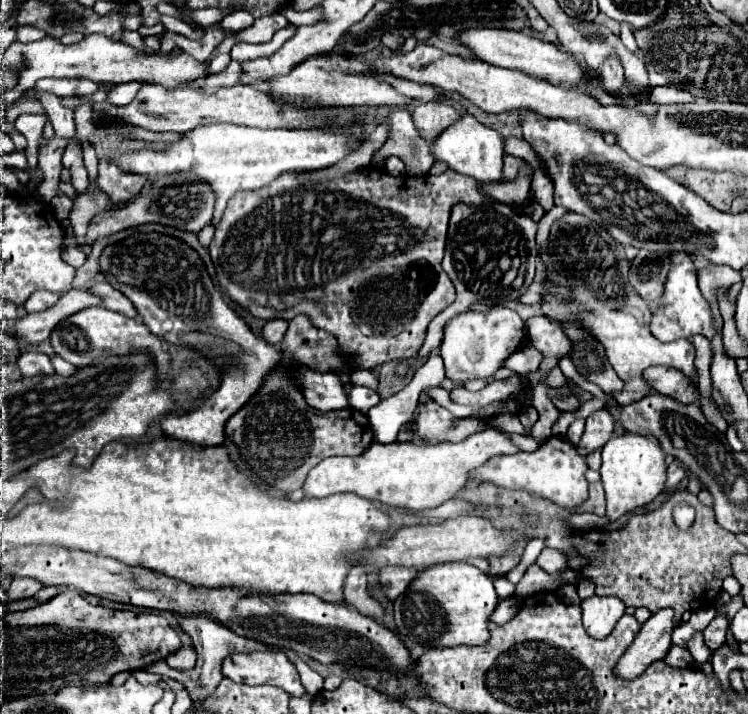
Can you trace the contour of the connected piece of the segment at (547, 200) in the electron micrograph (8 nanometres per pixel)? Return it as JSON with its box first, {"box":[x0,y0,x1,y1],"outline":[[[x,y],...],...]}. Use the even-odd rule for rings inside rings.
{"box":[531,168,555,212],"outline":[[[541,168],[535,170],[535,180],[531,186],[531,198],[535,198],[535,202],[539,202],[545,208],[545,212],[555,206],[553,204],[553,182],[545,174],[545,170],[541,170]]]}

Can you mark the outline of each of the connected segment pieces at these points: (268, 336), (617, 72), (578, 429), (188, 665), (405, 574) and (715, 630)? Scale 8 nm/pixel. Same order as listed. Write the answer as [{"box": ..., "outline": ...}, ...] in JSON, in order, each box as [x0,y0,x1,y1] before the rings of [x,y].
[{"box":[263,318,287,344],"outline":[[[273,318],[273,320],[267,320],[265,326],[263,326],[263,338],[269,342],[269,344],[277,344],[281,342],[283,334],[287,330],[287,320],[279,320],[279,318]]]},{"box":[601,54,623,94],"outline":[[[613,54],[601,64],[601,76],[603,86],[609,90],[609,94],[617,94],[617,90],[623,86],[623,66],[619,58],[613,58]]]},{"box":[567,420,585,444],"outline":[[[575,420],[571,426],[569,426],[569,432],[567,432],[567,438],[577,444],[583,436],[583,428],[585,428],[585,420]]]},{"box":[165,648,197,670],"outline":[[[179,648],[175,654],[169,654],[169,658],[165,658],[167,664],[175,670],[193,670],[197,661],[197,653],[193,648]]]},{"box":[379,566,419,600],"outline":[[[385,566],[379,570],[379,582],[385,588],[385,594],[395,600],[401,592],[409,588],[413,578],[419,574],[417,568],[405,568],[405,566]]]},{"box":[703,614,729,650],"outline":[[[717,614],[711,620],[711,624],[705,628],[705,632],[703,632],[707,648],[717,650],[719,646],[723,646],[725,644],[725,636],[727,636],[727,628],[729,628],[729,618],[725,614]]]}]

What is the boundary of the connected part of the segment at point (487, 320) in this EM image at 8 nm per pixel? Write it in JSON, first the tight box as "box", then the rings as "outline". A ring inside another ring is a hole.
{"box":[441,304,525,380],"outline":[[[503,304],[493,306],[489,314],[481,314],[475,310],[467,310],[457,314],[445,324],[443,342],[441,342],[441,358],[445,362],[445,374],[451,380],[473,380],[473,378],[489,378],[495,370],[503,366],[509,354],[517,350],[525,336],[525,324],[519,314]]]}

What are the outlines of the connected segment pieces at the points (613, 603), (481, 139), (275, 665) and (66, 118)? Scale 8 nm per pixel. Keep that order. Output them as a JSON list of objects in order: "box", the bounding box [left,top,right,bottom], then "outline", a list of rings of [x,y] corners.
[{"box":[581,596,625,638],"outline":[[[591,596],[581,600],[583,610],[583,626],[593,638],[605,638],[619,618],[625,614],[625,604],[617,598],[601,598]]]},{"box":[429,112,503,182],"outline":[[[461,112],[459,122],[451,124],[443,130],[433,142],[429,142],[429,150],[435,158],[435,162],[445,162],[451,170],[473,176],[479,182],[499,182],[501,180],[501,168],[503,168],[503,136],[495,130],[483,126],[477,122],[475,116],[469,112]]]},{"box":[223,652,305,696],"outline":[[[283,652],[233,654],[223,660],[223,676],[231,678],[233,682],[249,684],[249,686],[271,684],[271,686],[283,688],[289,696],[305,694],[297,668],[287,660]]]},{"box":[41,92,75,138],"outline":[[[41,92],[41,102],[43,102],[43,108],[45,108],[47,116],[51,118],[51,124],[53,124],[55,134],[61,136],[61,138],[75,136],[73,110],[65,108],[61,104],[61,98],[55,96],[55,94],[49,94],[49,92]]]}]

